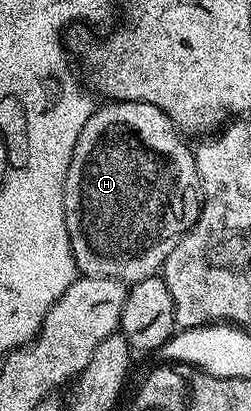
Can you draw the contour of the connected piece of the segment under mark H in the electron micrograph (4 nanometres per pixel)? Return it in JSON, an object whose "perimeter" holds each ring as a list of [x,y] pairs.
{"perimeter":[[[109,101],[104,105],[98,106],[83,125],[75,153],[69,155],[63,197],[69,248],[82,276],[118,279],[132,285],[158,274],[171,249],[196,225],[201,212],[201,182],[194,150],[184,143],[182,132],[163,109],[146,103]]]}

